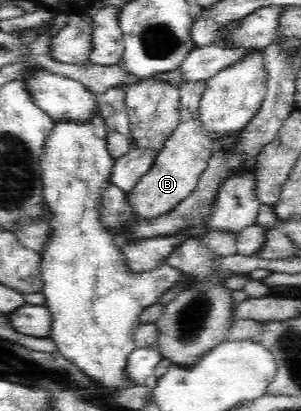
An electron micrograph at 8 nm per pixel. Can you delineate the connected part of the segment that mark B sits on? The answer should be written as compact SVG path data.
M195 118L189 122L180 122L171 138L159 149L159 156L155 160L155 166L135 185L128 193L129 204L136 215L144 220L157 220L159 216L165 216L179 204L185 201L197 188L203 172L207 170L212 157L214 147L205 138L199 123Z

